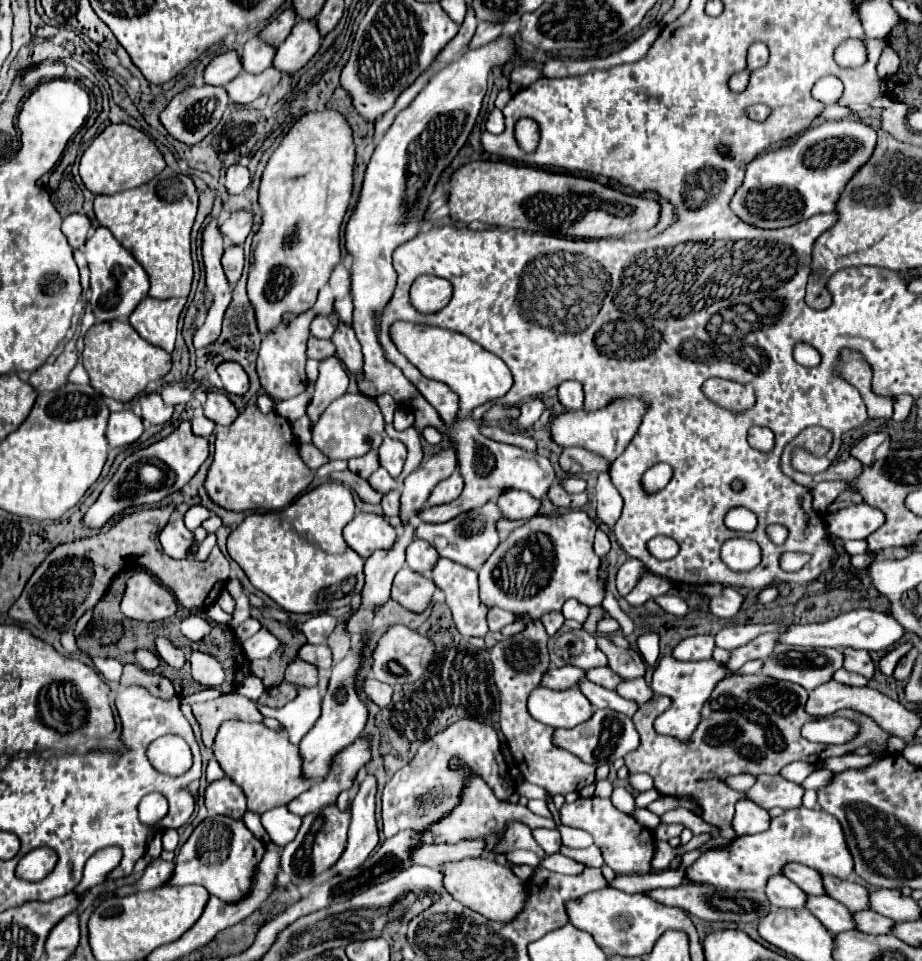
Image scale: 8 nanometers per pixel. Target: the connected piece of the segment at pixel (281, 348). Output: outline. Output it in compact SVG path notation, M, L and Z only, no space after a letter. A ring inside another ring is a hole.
M326 285L314 307L310 307L308 311L302 313L288 313L280 325L276 325L276 329L272 329L270 333L266 333L262 337L262 347L258 353L258 375L260 375L260 383L262 387L276 399L290 399L294 395L300 395L306 387L308 387L308 377L306 377L306 341L310 337L310 323L314 321L314 317L318 315L328 315L334 309L334 299L332 299L332 291Z

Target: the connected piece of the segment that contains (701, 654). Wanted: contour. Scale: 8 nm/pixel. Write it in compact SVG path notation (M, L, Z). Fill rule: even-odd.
M690 637L680 641L672 651L672 657L678 661L702 661L710 659L714 649L714 637Z

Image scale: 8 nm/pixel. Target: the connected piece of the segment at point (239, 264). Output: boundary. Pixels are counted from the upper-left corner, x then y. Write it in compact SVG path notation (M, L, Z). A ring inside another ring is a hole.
M228 245L224 251L224 257L222 257L222 267L224 267L224 273L230 281L230 285L234 285L242 275L244 249L240 245Z

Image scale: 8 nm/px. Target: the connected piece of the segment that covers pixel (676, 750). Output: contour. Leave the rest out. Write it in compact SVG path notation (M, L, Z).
M728 673L728 677L724 681L720 681L720 685L716 685L716 689L712 691L710 701L706 701L704 721L702 721L702 725L698 725L696 737L692 739L692 743L682 745L680 741L672 741L672 737L660 737L652 729L654 719L671 703L670 698L655 695L650 701L642 703L640 709L636 711L636 715L632 717L632 721L636 723L636 729L640 733L640 747L624 757L626 767L630 769L630 773L652 775L654 785L662 795L694 799L704 811L702 819L708 821L710 825L720 827L722 837L732 839L732 837L736 837L736 833L732 833L732 829L730 829L730 823L734 817L734 805L738 801L742 801L746 797L746 793L730 789L724 781L726 777L740 775L740 773L778 775L780 769L786 767L788 763L794 763L794 761L814 763L814 761L820 761L820 755L826 751L828 745L804 741L800 737L800 727L804 725L804 721L808 721L806 699L808 699L808 693L796 683L776 681L776 679L768 679L764 675L732 675L732 673Z

